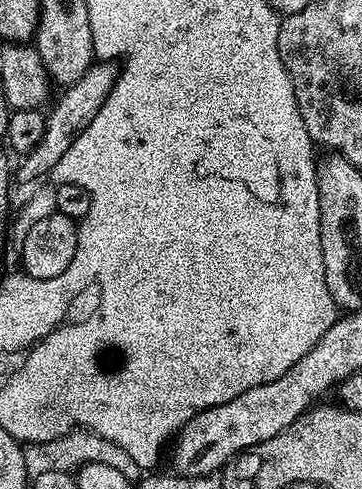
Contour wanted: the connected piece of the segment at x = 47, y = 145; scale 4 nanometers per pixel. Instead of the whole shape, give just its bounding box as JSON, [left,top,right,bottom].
[16,59,120,181]

